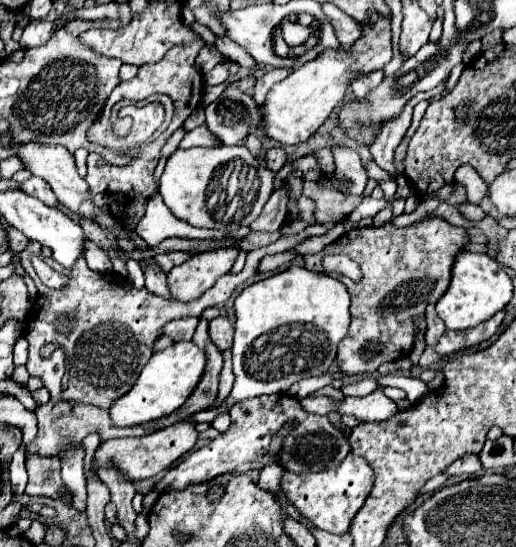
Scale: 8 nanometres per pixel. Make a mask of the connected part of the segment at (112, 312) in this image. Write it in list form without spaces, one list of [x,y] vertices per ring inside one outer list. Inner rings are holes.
[[[305,231],[281,237],[267,247],[257,247],[247,253],[245,269],[239,275],[223,275],[205,295],[197,301],[183,303],[167,301],[151,291],[135,289],[125,277],[117,273],[97,273],[91,271],[85,259],[77,259],[75,267],[71,269],[69,283],[65,289],[55,291],[41,283],[35,277],[37,285],[37,299],[27,315],[27,329],[25,337],[29,341],[29,361],[27,371],[31,375],[31,363],[39,363],[39,351],[45,343],[57,343],[67,353],[67,367],[69,367],[69,387],[59,395],[51,397],[51,401],[73,401],[83,405],[95,405],[99,409],[109,409],[117,399],[131,391],[133,383],[137,381],[141,369],[151,359],[155,341],[163,335],[165,323],[169,323],[187,315],[201,317],[201,311],[213,305],[221,305],[231,297],[237,285],[257,273],[257,267],[265,255],[275,255],[287,249],[297,247],[305,239],[309,239]]]

